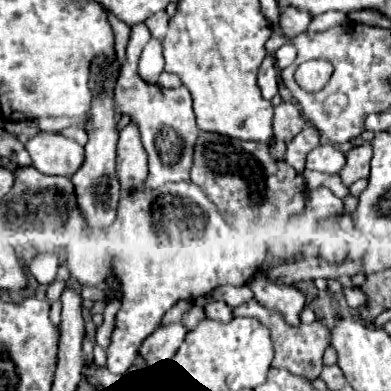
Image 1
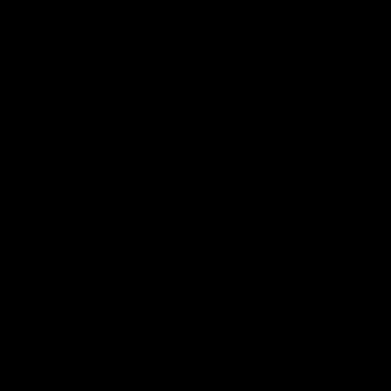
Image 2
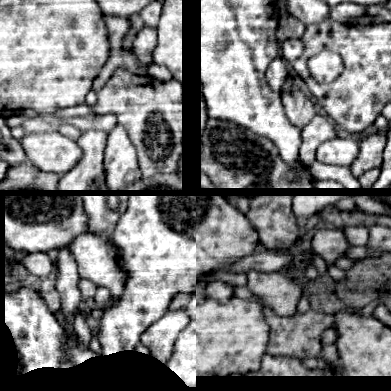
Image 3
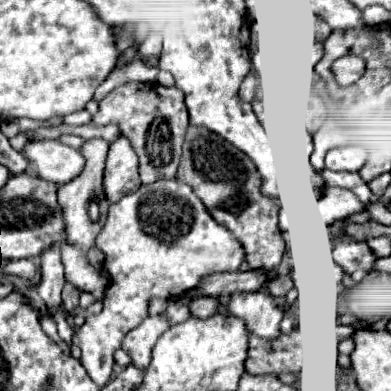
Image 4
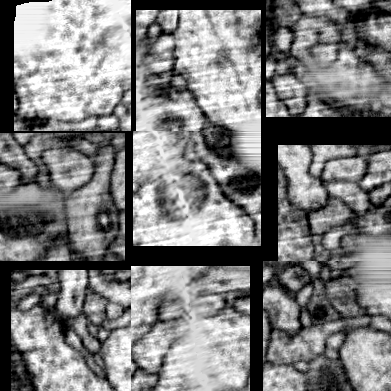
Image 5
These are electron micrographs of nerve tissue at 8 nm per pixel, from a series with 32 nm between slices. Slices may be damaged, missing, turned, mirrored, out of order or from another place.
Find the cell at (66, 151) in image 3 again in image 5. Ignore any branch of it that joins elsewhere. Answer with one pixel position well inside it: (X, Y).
(70, 170)

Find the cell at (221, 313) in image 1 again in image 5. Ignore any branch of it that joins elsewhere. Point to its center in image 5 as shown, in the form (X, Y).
(206, 305)

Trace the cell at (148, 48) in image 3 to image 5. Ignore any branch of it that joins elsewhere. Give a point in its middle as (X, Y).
(166, 46)

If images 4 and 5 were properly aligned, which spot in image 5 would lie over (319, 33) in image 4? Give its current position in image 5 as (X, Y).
(291, 18)

